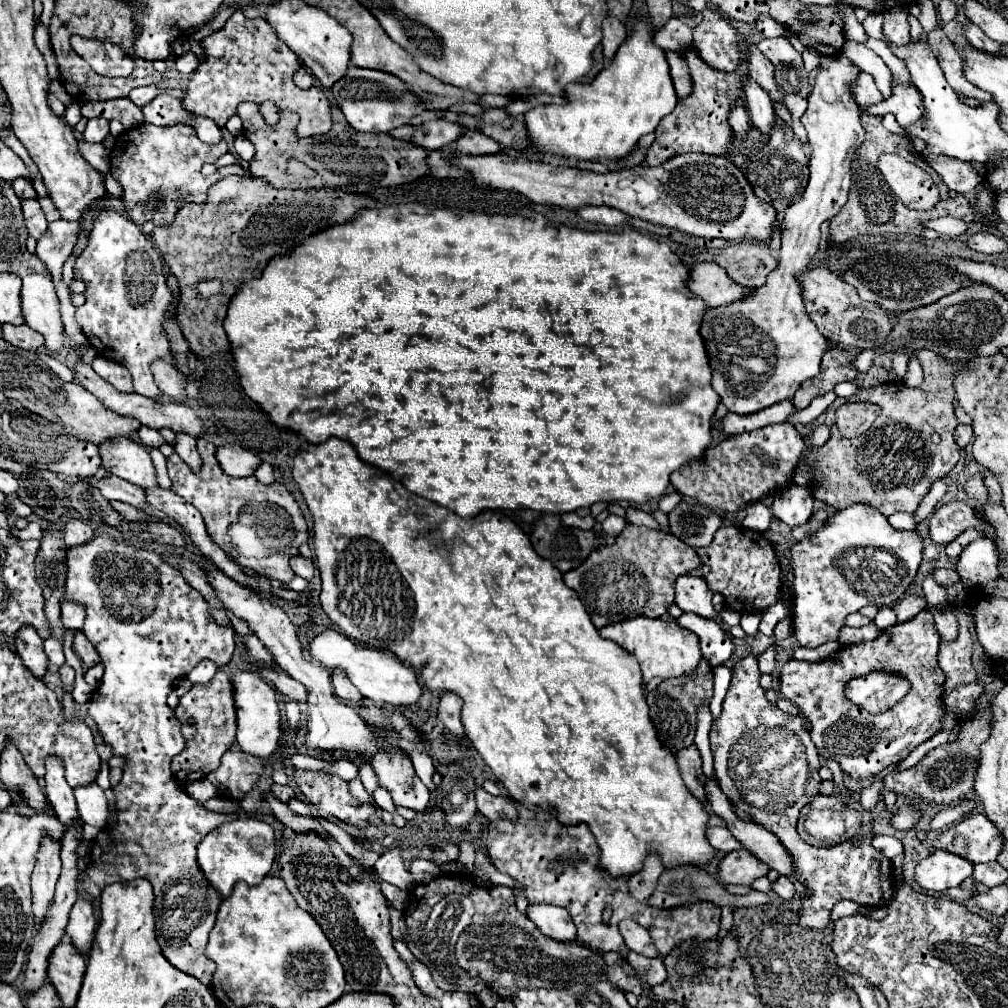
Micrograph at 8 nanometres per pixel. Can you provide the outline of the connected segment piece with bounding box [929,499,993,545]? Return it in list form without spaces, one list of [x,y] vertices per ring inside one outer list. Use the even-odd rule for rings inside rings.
[[[955,499],[955,501],[945,503],[933,513],[931,523],[929,523],[929,537],[939,545],[947,545],[969,527],[979,527],[987,535],[993,533],[993,527],[977,519],[975,511],[969,505]]]

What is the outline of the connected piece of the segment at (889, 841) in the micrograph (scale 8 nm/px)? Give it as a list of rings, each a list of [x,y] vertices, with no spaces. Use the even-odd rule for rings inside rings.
[[[875,837],[873,843],[875,843],[875,849],[879,849],[879,851],[889,859],[903,853],[903,845],[901,845],[901,841],[895,839],[895,837]]]

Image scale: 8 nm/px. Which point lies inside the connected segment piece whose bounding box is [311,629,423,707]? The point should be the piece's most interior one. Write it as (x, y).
(380, 677)

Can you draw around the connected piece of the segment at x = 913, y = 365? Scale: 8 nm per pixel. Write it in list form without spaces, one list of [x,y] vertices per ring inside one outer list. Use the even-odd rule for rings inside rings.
[[[911,357],[909,361],[909,371],[905,375],[905,383],[907,385],[919,385],[919,381],[923,381],[923,371],[921,371],[921,365],[915,357]]]

